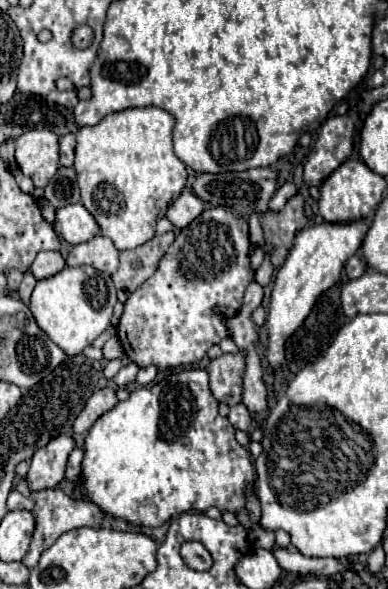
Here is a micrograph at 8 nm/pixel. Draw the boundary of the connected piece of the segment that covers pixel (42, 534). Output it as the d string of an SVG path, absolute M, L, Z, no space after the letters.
M19 480L17 484L17 490L29 498L35 500L35 508L33 508L33 514L37 516L37 528L35 528L35 534L33 534L33 540L31 540L29 554L25 556L24 564L27 568L31 569L37 565L39 556L41 556L43 550L46 550L65 532L73 530L73 528L99 528L101 526L101 510L93 504L93 502L87 502L87 500L75 500L71 496L67 496L61 488L53 488L53 490L41 490L41 492L29 492L25 480Z

